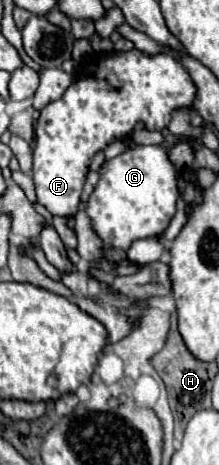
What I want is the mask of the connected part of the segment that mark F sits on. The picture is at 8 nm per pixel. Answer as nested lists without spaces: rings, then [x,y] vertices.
[[[137,48],[129,52],[109,52],[97,54],[75,76],[71,86],[59,100],[49,102],[37,120],[35,126],[35,148],[33,148],[33,180],[37,190],[37,200],[43,204],[51,214],[57,216],[73,216],[79,210],[81,192],[87,180],[89,164],[93,156],[105,150],[111,142],[121,138],[131,138],[135,126],[139,122],[145,124],[147,130],[163,130],[169,126],[175,110],[195,110],[193,102],[197,96],[195,82],[191,80],[189,72],[179,64],[179,60],[171,54],[157,52],[155,56],[143,56]]]

